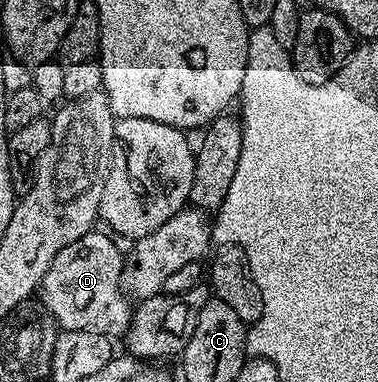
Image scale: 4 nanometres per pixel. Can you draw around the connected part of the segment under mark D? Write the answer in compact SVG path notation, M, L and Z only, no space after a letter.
M91 231L83 235L83 239L75 239L75 243L55 255L47 275L41 280L39 298L61 329L90 329L117 339L128 329L131 316L131 301L121 284L123 253L121 257L118 242L108 232L97 232Z

